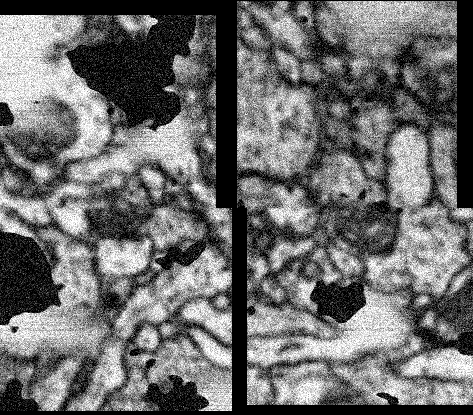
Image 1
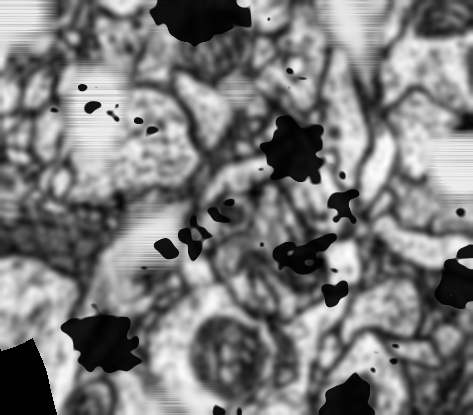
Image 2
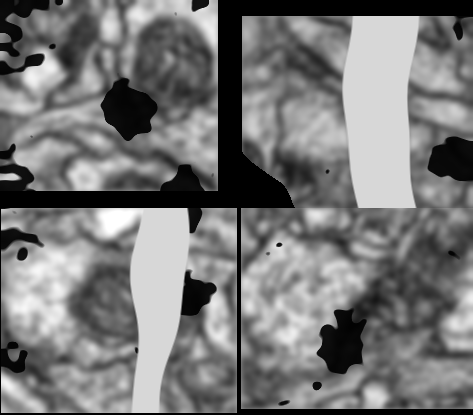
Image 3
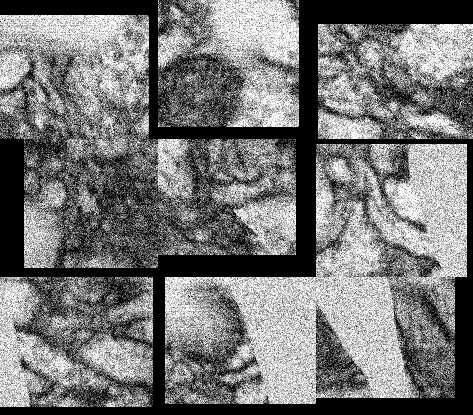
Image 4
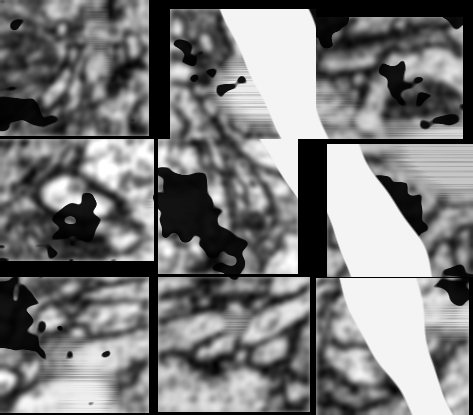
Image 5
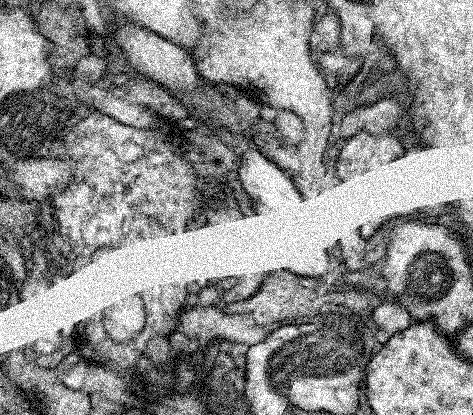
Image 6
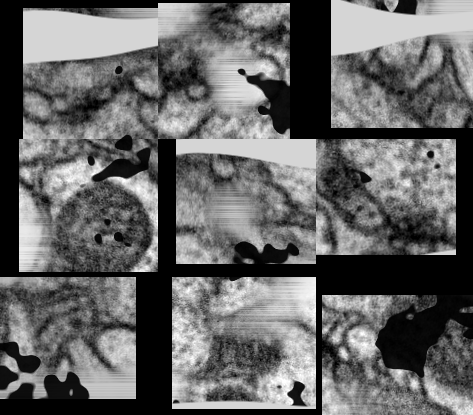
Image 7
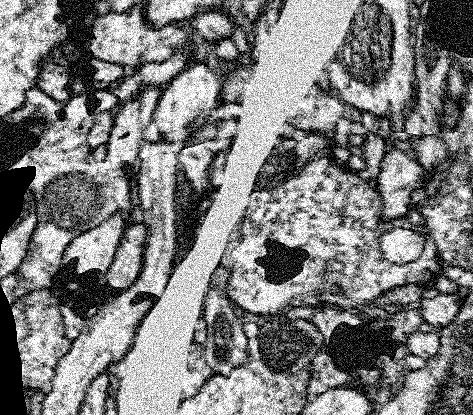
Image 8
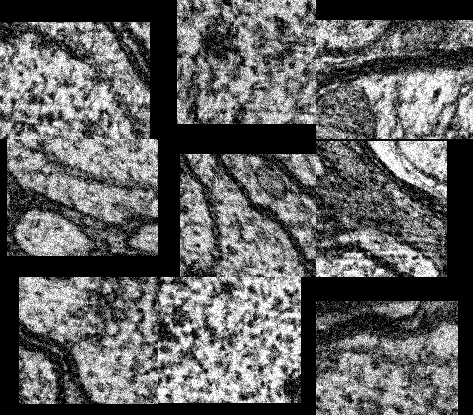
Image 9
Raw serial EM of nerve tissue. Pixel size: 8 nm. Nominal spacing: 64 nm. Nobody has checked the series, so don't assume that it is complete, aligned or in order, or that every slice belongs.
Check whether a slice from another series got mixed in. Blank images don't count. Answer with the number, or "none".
9

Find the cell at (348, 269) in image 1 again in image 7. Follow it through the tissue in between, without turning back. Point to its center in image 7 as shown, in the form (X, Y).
(223, 168)

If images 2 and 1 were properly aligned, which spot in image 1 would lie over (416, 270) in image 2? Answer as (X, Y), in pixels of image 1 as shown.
(102, 327)

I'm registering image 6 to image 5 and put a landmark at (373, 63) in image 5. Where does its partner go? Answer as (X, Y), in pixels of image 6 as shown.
(246, 403)

